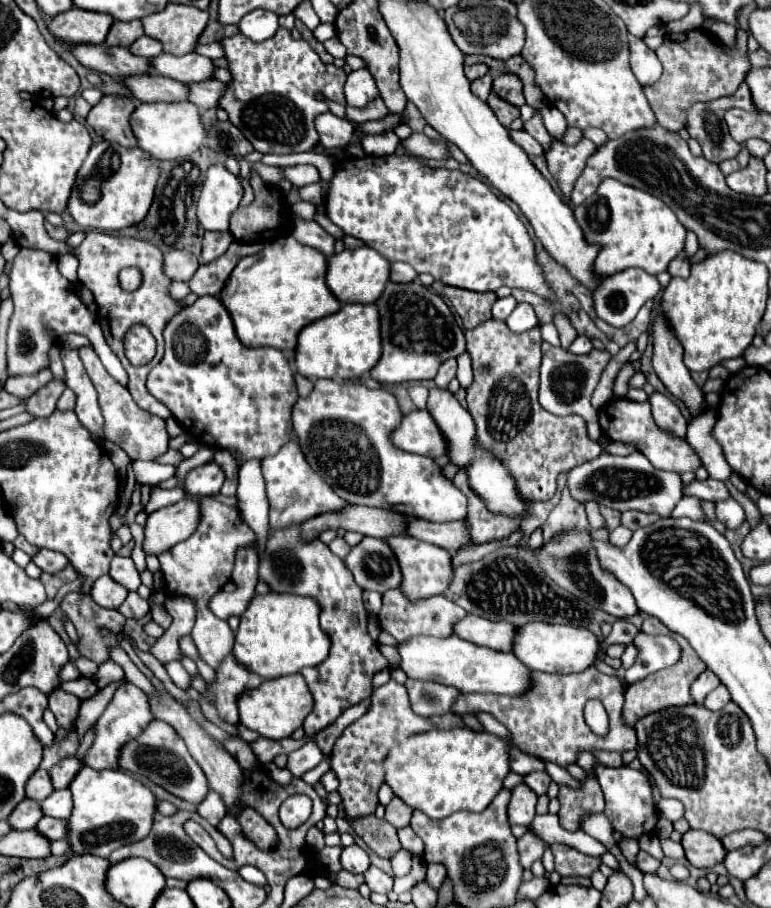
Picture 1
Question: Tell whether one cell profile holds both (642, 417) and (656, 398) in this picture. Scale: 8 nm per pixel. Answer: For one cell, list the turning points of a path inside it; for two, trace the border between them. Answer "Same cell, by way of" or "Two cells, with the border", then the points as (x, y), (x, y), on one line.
Two cells, with the border (648, 401), (652, 406), (652, 415), (656, 423), (664, 431), (672, 432), (680, 437), (686, 437)

